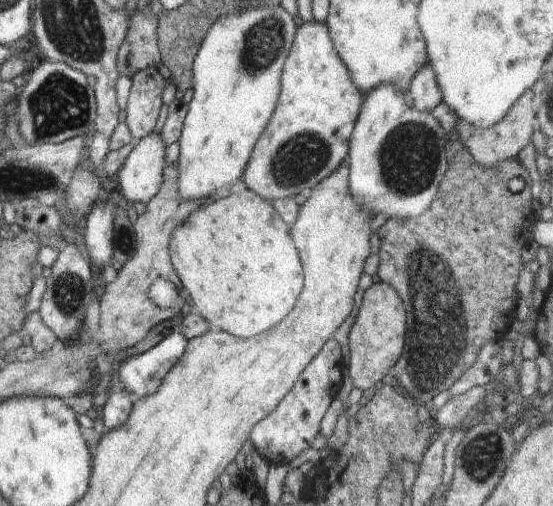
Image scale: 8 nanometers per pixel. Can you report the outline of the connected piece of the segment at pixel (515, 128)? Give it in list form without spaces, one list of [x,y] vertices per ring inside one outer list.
[[[532,88],[527,89],[507,112],[507,115],[503,115],[501,121],[497,121],[495,125],[487,127],[487,129],[481,129],[481,127],[475,127],[467,121],[457,119],[455,131],[459,133],[462,139],[463,145],[467,148],[467,151],[471,153],[473,160],[483,167],[493,167],[505,159],[517,158],[519,151],[523,149],[530,141],[532,141],[532,135],[536,129],[535,111],[533,111],[534,91]]]

